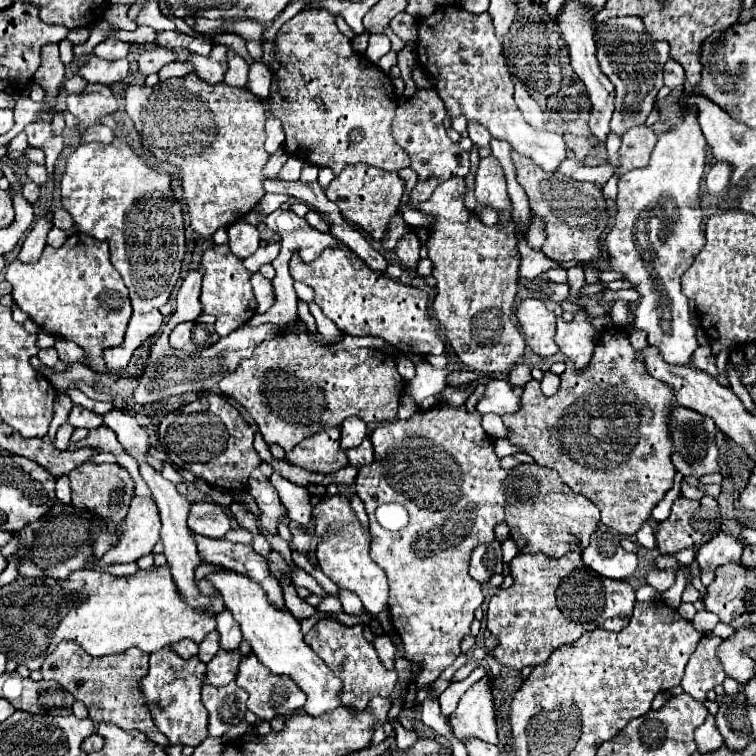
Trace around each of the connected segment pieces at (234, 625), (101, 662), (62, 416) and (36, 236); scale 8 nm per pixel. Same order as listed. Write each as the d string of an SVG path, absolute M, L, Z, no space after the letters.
M224 608L222 612L218 612L216 622L218 622L218 632L220 632L220 646L226 650L238 648L242 642L242 632L240 632L238 622L232 618L230 610Z
M60 642L60 646L44 660L42 676L44 680L60 682L74 698L82 700L88 708L88 714L96 722L116 724L122 730L140 730L152 740L154 744L166 748L170 746L168 738L156 728L148 702L140 692L140 680L148 674L148 654L142 650L126 650L114 656L92 658L76 646L76 642Z
M58 394L54 403L54 416L48 430L48 436L52 442L55 440L59 426L67 421L72 406L72 401L67 394Z
M38 218L36 224L34 224L34 228L30 230L28 238L22 244L18 260L36 262L42 256L42 250L46 248L46 236L48 236L50 228L52 228L52 222L48 218Z

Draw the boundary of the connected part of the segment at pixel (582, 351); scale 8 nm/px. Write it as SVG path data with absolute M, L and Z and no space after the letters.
M580 310L580 314L574 316L572 322L558 318L556 344L566 358L574 360L576 368L588 366L596 342L598 342L598 330L590 324L584 310Z

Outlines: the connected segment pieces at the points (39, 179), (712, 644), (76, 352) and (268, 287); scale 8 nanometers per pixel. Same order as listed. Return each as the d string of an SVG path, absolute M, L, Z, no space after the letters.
M32 162L26 166L26 176L28 176L32 182L36 182L36 184L44 184L44 182L48 180L46 168L40 166L40 164L32 164Z
M704 634L702 640L698 642L696 652L690 656L690 662L686 666L680 686L696 700L706 700L706 692L722 684L726 678L722 670L722 662L716 654L720 644L722 644L720 636Z
M58 340L54 348L56 348L56 352L58 352L60 360L62 360L62 362L66 362L66 364L74 364L74 362L84 364L84 362L86 362L86 360L84 360L84 358L86 358L84 350L80 350L80 346L76 346L74 342Z
M256 272L252 276L252 286L254 286L254 294L256 294L256 300L258 300L258 312L264 314L272 302L274 302L274 292L272 292L272 282L266 280L260 272Z

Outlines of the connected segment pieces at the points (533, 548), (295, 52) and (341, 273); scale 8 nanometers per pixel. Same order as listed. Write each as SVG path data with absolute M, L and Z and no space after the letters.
M520 464L510 470L506 484L516 496L508 496L506 524L520 552L542 552L550 558L560 558L570 550L584 550L588 546L592 532L600 524L600 510L586 496L566 486L556 470L538 464Z
M310 8L296 14L282 24L276 36L276 46L282 68L272 74L270 116L280 118L282 122L286 134L284 148L288 154L296 154L316 166L330 166L334 174L340 174L350 164L368 164L390 172L410 166L410 156L396 144L390 132L398 108L394 86L388 74L352 48L350 40L338 30L334 14L324 8Z
M338 244L336 248L324 250L324 254L312 262L302 262L302 258L294 254L290 260L290 274L294 280L314 288L314 302L340 332L350 336L380 336L400 352L426 356L444 354L438 324L428 314L428 292L368 270L350 248Z

